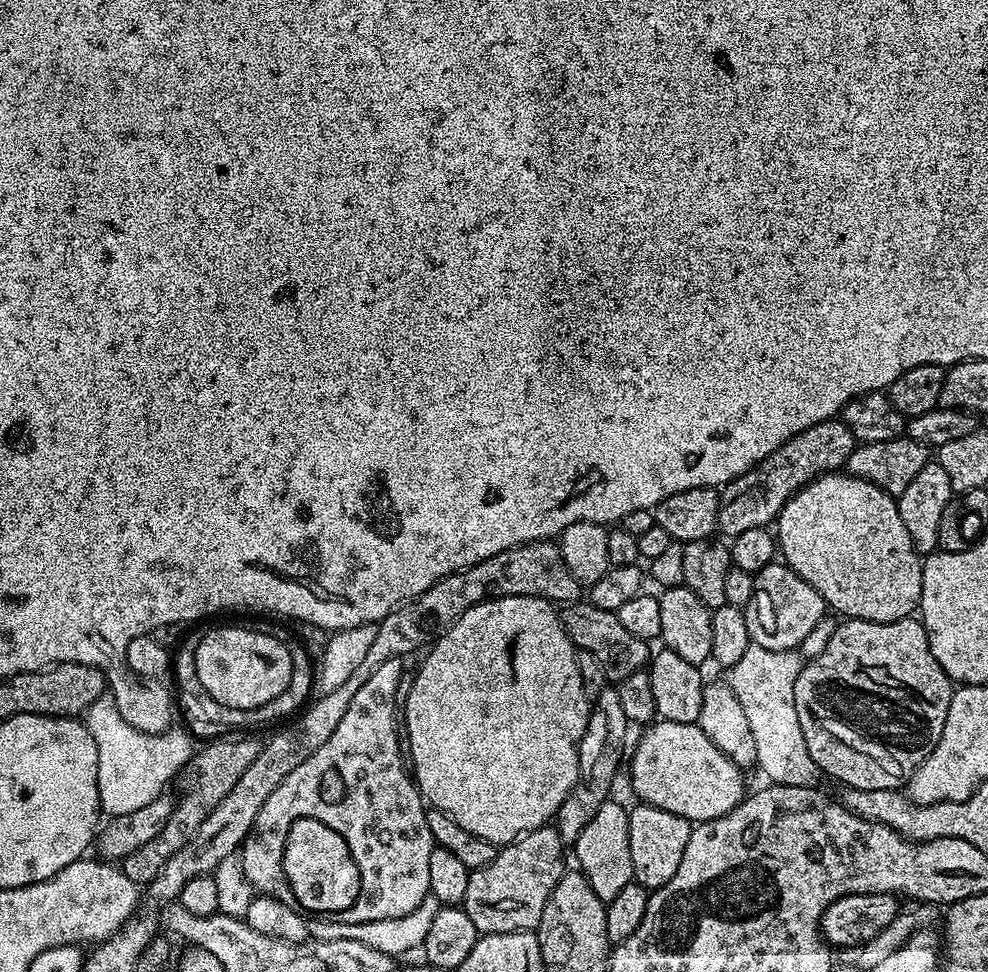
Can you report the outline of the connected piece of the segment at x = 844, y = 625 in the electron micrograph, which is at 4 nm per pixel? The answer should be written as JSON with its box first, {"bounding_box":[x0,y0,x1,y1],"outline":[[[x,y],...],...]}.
{"bounding_box":[794,619,954,790],"outline":[[[845,619],[837,623],[826,650],[801,667],[798,682],[794,682],[794,710],[798,710],[806,750],[823,775],[833,776],[844,788],[896,790],[907,785],[914,770],[938,746],[953,691],[954,682],[934,658],[919,619],[881,624]]]}

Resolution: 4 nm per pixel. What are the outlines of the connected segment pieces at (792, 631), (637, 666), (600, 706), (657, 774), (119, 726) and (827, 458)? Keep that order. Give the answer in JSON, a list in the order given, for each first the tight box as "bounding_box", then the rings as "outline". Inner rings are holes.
[{"bounding_box":[744,562,826,650],"outline":[[[773,562],[754,575],[754,594],[744,608],[746,630],[753,644],[766,650],[799,649],[801,642],[826,615],[824,596],[783,562]]]},{"bounding_box":[559,602,649,682],"outline":[[[568,602],[559,609],[560,621],[566,634],[581,652],[594,654],[604,671],[605,681],[619,682],[630,678],[630,674],[641,671],[649,663],[649,641],[636,638],[618,622],[615,612],[599,609],[590,602]]]},{"bounding_box":[554,686,630,846],"outline":[[[606,686],[591,701],[588,713],[588,725],[584,731],[584,741],[580,744],[580,777],[578,782],[566,794],[566,802],[557,810],[554,827],[565,846],[575,845],[578,834],[586,830],[586,826],[598,814],[602,802],[613,795],[612,783],[616,780],[616,771],[620,768],[620,759],[625,759],[624,743],[628,740],[630,725],[626,713],[622,710],[622,701],[618,698],[618,687]]]},{"bounding_box":[630,719,746,822],"outline":[[[657,719],[655,722],[647,725],[643,729],[640,741],[636,744],[636,749],[631,749],[630,760],[632,756],[632,788],[636,791],[636,800],[653,804],[655,808],[670,810],[670,814],[678,814],[690,822],[699,822],[702,820],[713,820],[716,817],[722,817],[730,810],[737,808],[744,800],[746,789],[744,789],[745,773],[737,766],[734,761],[700,728],[699,723],[679,724],[669,720]]]},{"bounding_box":[83,694,193,818],"outline":[[[105,694],[88,707],[83,713],[83,723],[88,725],[90,738],[94,738],[94,746],[98,746],[98,798],[100,799],[100,811],[105,817],[111,818],[118,815],[126,815],[139,810],[154,802],[159,796],[165,795],[168,783],[176,775],[187,769],[193,755],[193,737],[183,727],[173,726],[167,732],[143,732],[126,719],[125,713],[118,707],[111,695]]]},{"bounding_box":[718,418,857,538],"outline":[[[843,418],[823,420],[810,426],[810,430],[802,430],[802,434],[794,434],[794,438],[778,446],[778,450],[762,463],[723,485],[718,510],[719,531],[731,538],[742,534],[742,530],[768,528],[799,488],[805,488],[818,476],[843,469],[850,454],[854,454],[857,443]]]}]

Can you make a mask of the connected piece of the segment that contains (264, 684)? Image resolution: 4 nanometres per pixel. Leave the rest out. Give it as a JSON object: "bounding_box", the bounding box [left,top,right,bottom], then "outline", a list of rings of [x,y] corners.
{"bounding_box":[196,627,292,712],"outline":[[[209,627],[198,642],[196,668],[205,691],[222,706],[250,712],[278,698],[290,683],[292,655],[289,645],[256,628]]]}

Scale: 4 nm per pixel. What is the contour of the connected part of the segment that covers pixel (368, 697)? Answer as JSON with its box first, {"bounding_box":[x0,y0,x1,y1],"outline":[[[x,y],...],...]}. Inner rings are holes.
{"bounding_box":[238,656,434,922],"outline":[[[399,656],[382,662],[382,666],[378,666],[374,670],[374,674],[370,674],[370,678],[366,678],[366,682],[362,682],[358,694],[354,694],[342,722],[338,722],[338,730],[334,730],[334,734],[330,734],[330,738],[326,738],[326,743],[323,746],[318,746],[318,750],[314,750],[314,754],[310,754],[310,758],[306,758],[306,762],[302,762],[302,766],[298,766],[293,772],[286,774],[286,778],[282,778],[282,782],[278,786],[278,790],[274,790],[274,794],[270,794],[270,798],[266,798],[262,810],[258,810],[258,818],[239,849],[238,859],[246,878],[259,895],[278,898],[278,902],[286,902],[286,906],[290,906],[290,910],[298,910],[303,916],[309,918],[319,918],[328,922],[374,922],[382,918],[402,918],[402,914],[410,914],[410,910],[422,906],[422,902],[430,894],[430,854],[434,847],[434,841],[430,834],[430,826],[426,826],[426,801],[421,796],[415,779],[406,767],[406,756],[400,751],[396,733],[398,723],[396,691],[398,690],[398,678],[402,678],[404,671],[406,671],[406,664]],[[300,816],[316,816],[316,820],[324,820],[324,824],[332,824],[332,828],[336,828],[336,832],[340,832],[340,836],[344,836],[344,840],[348,840],[348,848],[344,848],[344,856],[348,856],[348,852],[352,852],[352,856],[356,856],[356,864],[360,864],[360,872],[364,872],[364,888],[324,888],[324,872],[296,872],[296,820],[300,820]]]}

